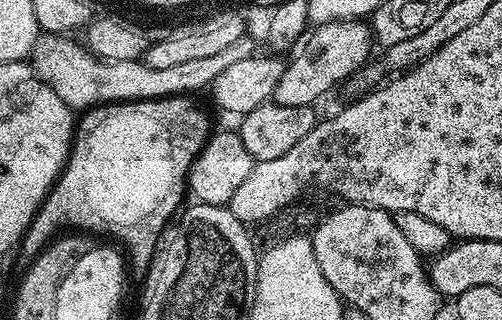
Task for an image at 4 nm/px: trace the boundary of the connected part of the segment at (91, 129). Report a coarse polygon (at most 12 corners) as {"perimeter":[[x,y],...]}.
{"perimeter":[[188,95],[98,105],[18,246],[121,241],[147,277],[214,126]]}

